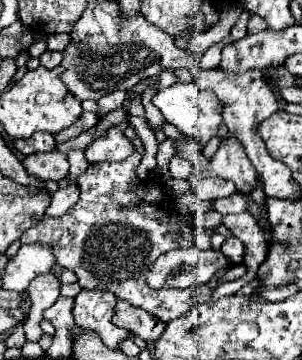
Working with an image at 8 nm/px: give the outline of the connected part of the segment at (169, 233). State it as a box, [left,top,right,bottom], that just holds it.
[21,125,209,323]

